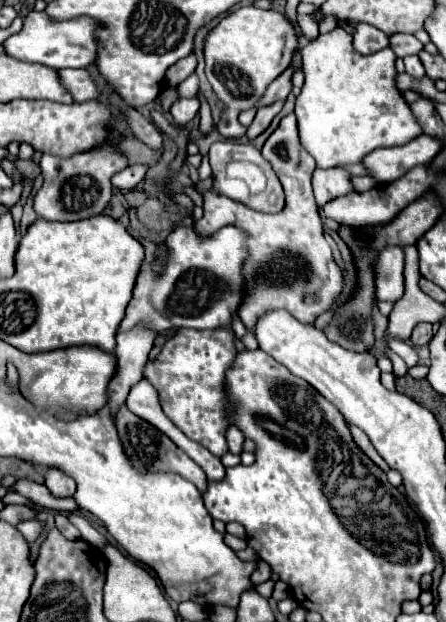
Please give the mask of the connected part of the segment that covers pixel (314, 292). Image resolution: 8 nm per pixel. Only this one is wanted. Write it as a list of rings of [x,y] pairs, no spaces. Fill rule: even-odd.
[[[290,112],[280,120],[280,126],[270,134],[262,148],[262,156],[272,164],[278,174],[284,192],[286,206],[278,214],[254,212],[228,196],[218,192],[202,192],[204,196],[204,216],[194,222],[200,234],[212,234],[226,224],[236,224],[250,234],[250,258],[244,266],[246,280],[250,288],[246,302],[240,306],[240,320],[248,330],[254,328],[260,316],[270,310],[288,310],[298,322],[314,324],[314,320],[330,310],[340,298],[344,282],[342,272],[332,258],[332,250],[322,232],[320,208],[312,194],[312,172],[316,170],[314,158],[302,148],[298,138],[296,114]]]

